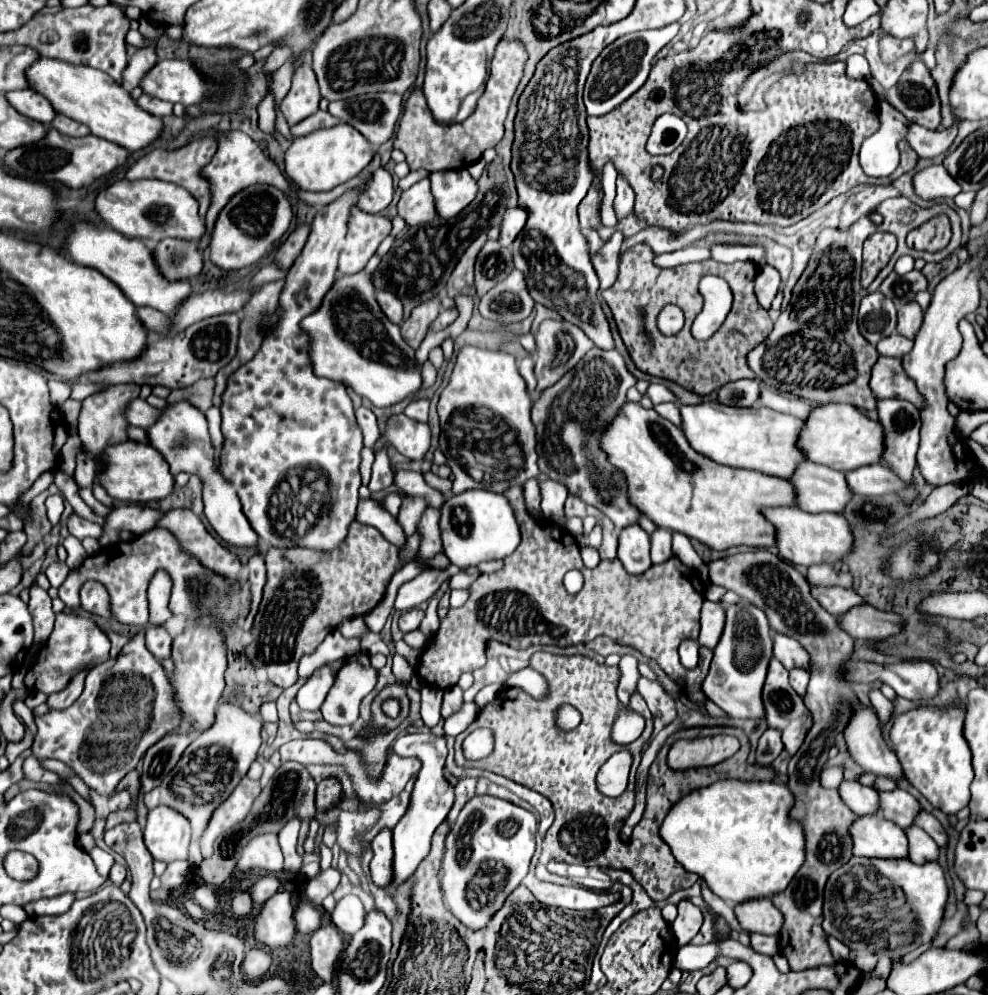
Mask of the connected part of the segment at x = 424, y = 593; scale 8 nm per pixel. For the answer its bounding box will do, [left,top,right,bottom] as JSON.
[394,564,460,612]

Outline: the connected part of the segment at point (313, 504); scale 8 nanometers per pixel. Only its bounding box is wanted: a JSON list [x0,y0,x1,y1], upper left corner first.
[220,180,368,552]

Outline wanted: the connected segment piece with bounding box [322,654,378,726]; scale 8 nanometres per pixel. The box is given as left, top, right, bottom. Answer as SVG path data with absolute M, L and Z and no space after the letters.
M366 654L348 658L322 704L324 720L332 726L344 726L346 718L356 718L356 698L366 696L376 686L376 678L378 670L370 666Z

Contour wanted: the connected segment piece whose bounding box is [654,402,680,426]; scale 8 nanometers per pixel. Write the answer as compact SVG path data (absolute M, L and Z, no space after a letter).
M668 402L668 404L656 404L654 410L656 410L660 416L664 416L666 420L674 422L676 426L680 426L680 412L678 412L678 406L676 406L676 404L672 404L672 402Z

